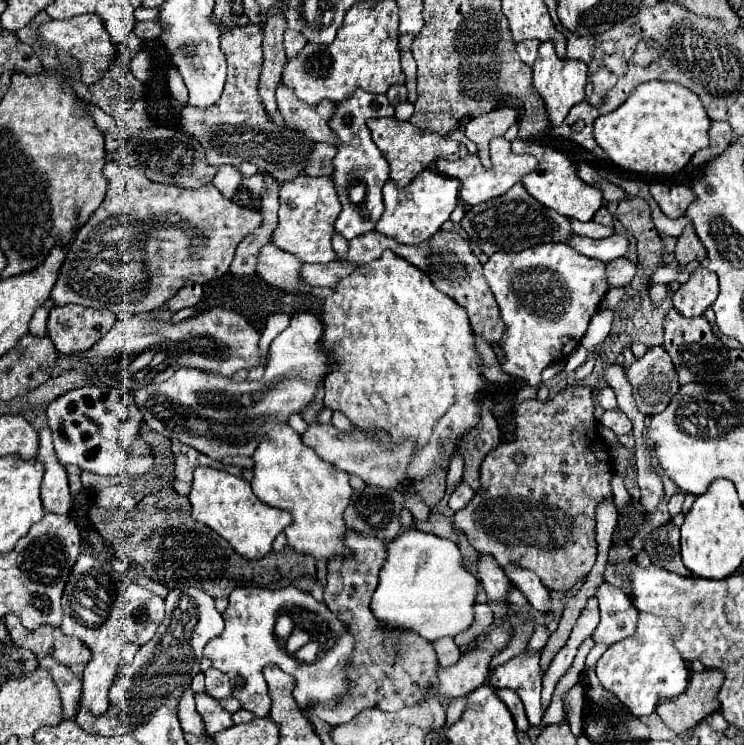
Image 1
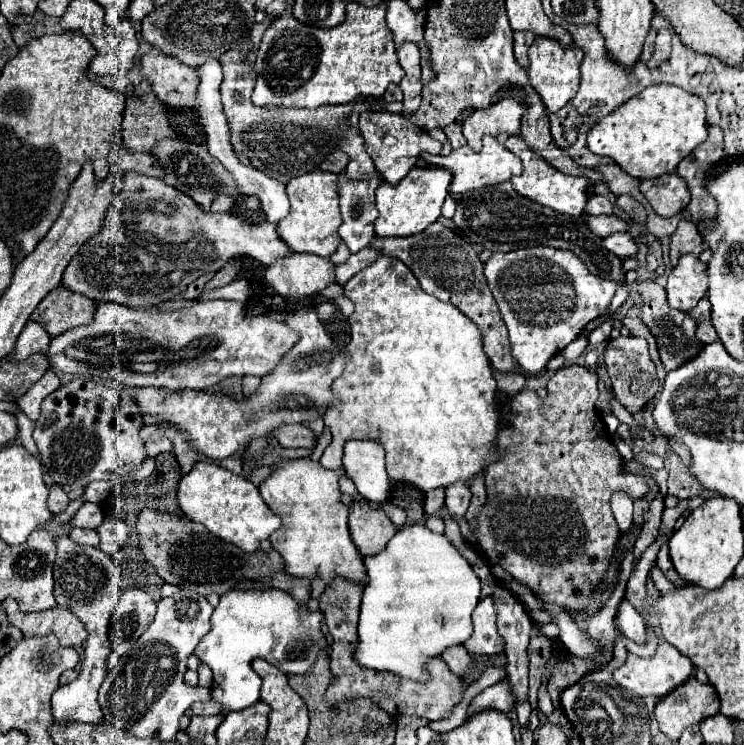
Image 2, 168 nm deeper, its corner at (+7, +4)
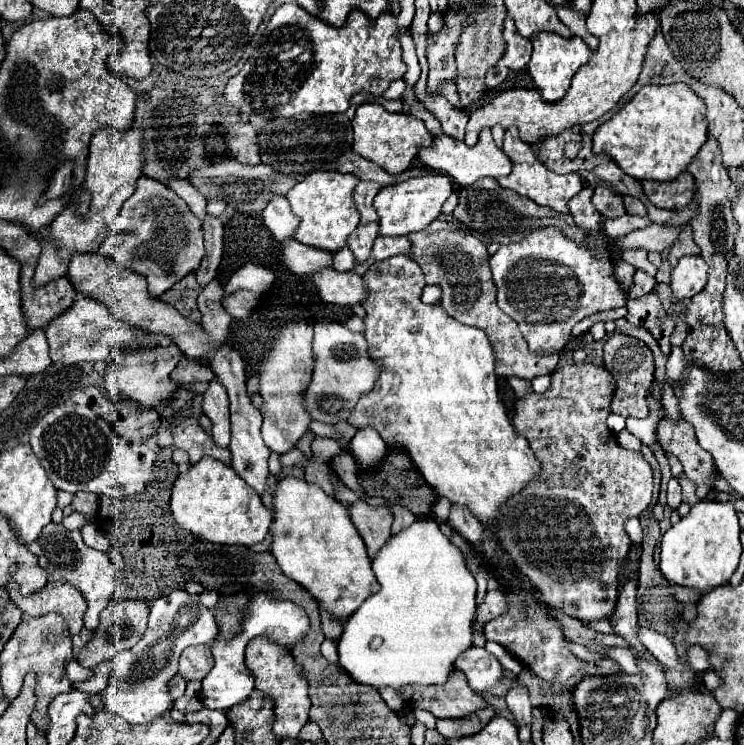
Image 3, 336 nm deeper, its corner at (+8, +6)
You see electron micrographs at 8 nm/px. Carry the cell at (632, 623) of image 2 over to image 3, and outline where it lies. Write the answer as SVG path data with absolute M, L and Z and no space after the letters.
M640 627L638 629L638 639L646 647L646 651L650 651L662 665L674 667L674 665L680 663L680 657L676 655L676 649L674 649L674 645L670 643L670 639L666 635Z

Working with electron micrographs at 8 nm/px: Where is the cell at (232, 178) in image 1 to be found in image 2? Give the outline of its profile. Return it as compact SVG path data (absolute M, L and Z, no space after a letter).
M219 195L219 197L215 199L215 203L211 205L211 211L213 211L213 213L225 213L225 211L229 211L231 207L233 207L233 199L227 197L227 195Z

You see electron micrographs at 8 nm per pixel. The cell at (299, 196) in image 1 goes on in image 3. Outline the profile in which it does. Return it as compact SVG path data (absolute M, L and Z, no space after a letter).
M314 171L300 179L286 195L292 205L292 213L300 217L300 225L294 233L294 239L308 247L324 249L330 253L344 247L348 235L360 223L360 215L352 199L352 189L356 183L358 179L354 175L342 175L338 171Z

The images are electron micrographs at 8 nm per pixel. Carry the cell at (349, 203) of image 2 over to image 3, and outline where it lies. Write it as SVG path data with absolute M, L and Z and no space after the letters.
M368 223L368 225L360 225L356 227L356 231L350 233L348 237L348 247L354 253L356 261L364 261L368 259L368 253L372 249L372 243L378 235L378 223Z

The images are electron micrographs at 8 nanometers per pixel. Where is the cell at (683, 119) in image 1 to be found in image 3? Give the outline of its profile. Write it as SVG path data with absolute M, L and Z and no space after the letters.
M684 83L642 87L610 121L602 123L592 137L592 151L610 155L618 167L638 179L670 181L686 171L690 159L708 137L704 101Z

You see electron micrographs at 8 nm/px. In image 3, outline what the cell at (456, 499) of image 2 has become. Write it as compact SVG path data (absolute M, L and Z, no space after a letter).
M452 505L448 523L454 527L454 531L458 531L470 543L480 543L480 539L482 539L482 523L476 517L472 517L468 507Z

